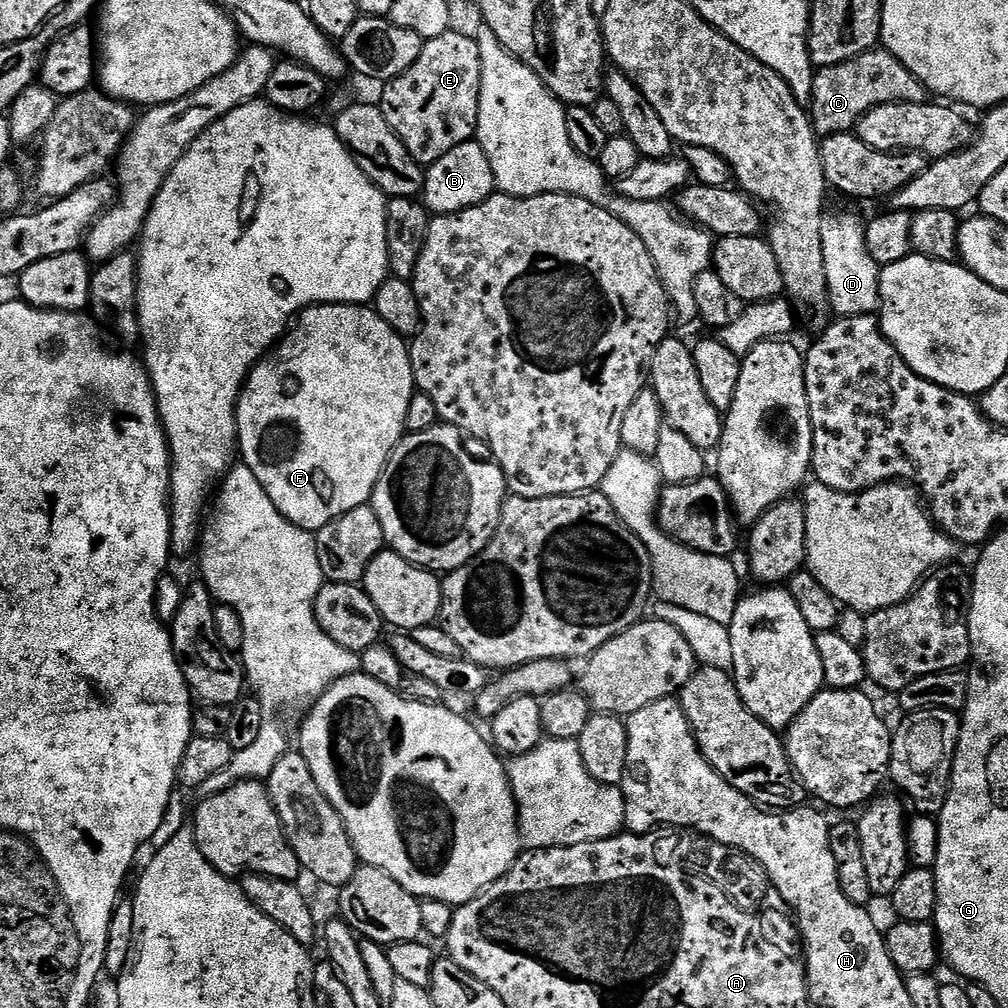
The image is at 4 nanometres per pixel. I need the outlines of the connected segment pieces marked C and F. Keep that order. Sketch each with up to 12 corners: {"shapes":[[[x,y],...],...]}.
{"shapes":[[[880,46],[817,71],[817,137],[930,93]],[[363,304],[305,308],[236,403],[291,524],[372,499],[417,391]]]}

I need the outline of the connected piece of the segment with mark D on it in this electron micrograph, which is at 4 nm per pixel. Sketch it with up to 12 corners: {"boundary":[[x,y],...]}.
{"boundary":[[825,215],[822,258],[837,317],[880,310],[864,224]]}

